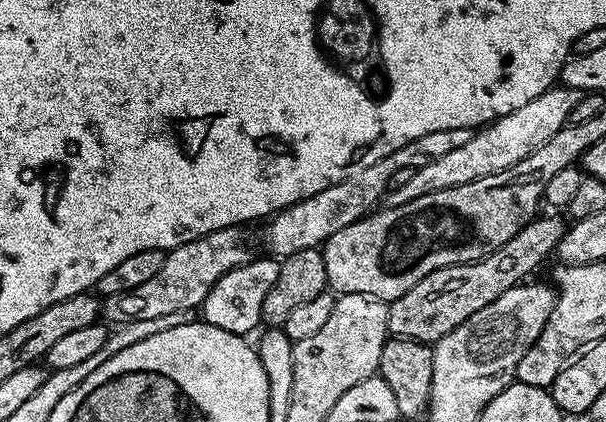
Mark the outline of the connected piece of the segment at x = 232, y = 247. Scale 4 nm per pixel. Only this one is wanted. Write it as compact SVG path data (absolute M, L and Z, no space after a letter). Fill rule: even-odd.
M237 228L216 230L168 251L157 275L151 276L146 283L139 284L138 288L129 292L109 294L102 299L104 321L115 324L151 324L164 315L198 309L204 303L207 292L223 275L250 260L251 252L241 233L243 232Z

